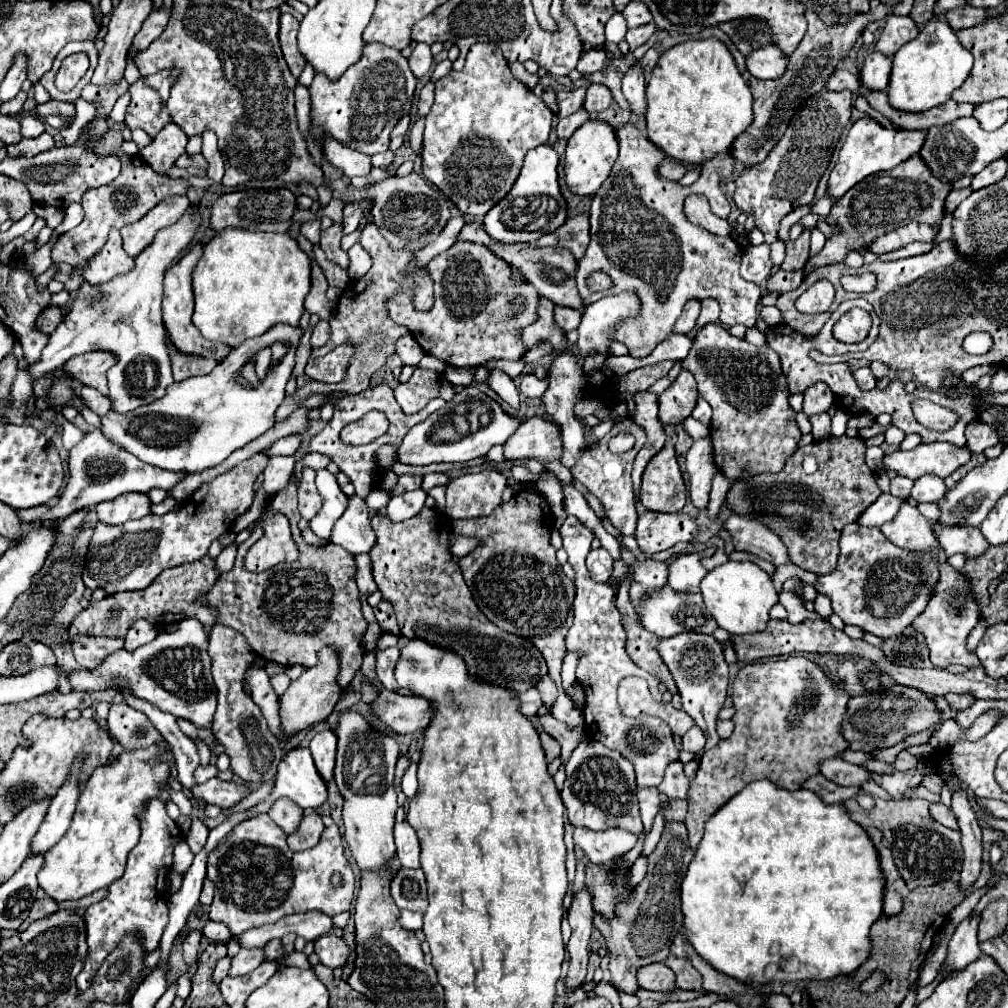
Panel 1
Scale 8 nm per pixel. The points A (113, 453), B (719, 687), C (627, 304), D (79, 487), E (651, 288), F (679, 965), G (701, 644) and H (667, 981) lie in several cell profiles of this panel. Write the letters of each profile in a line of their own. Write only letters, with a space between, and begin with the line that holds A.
A D
B G
C
E
F
H

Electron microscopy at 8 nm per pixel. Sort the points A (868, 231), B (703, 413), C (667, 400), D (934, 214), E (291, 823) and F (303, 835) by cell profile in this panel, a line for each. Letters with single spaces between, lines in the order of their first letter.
A D
B
C
E
F

